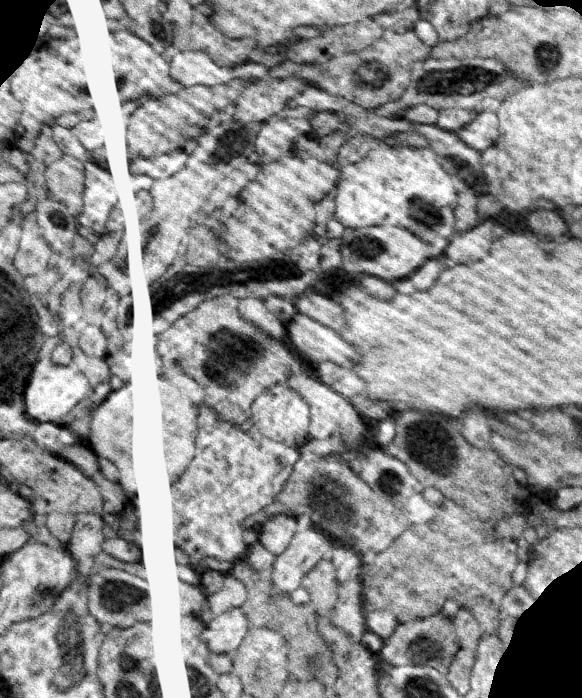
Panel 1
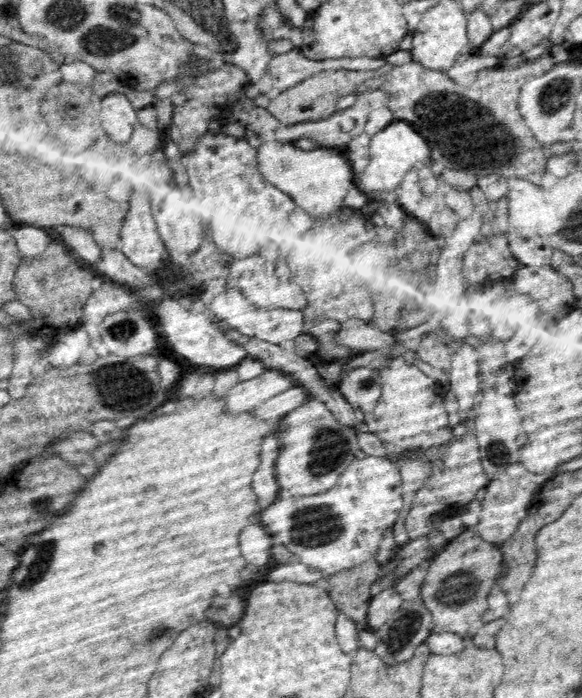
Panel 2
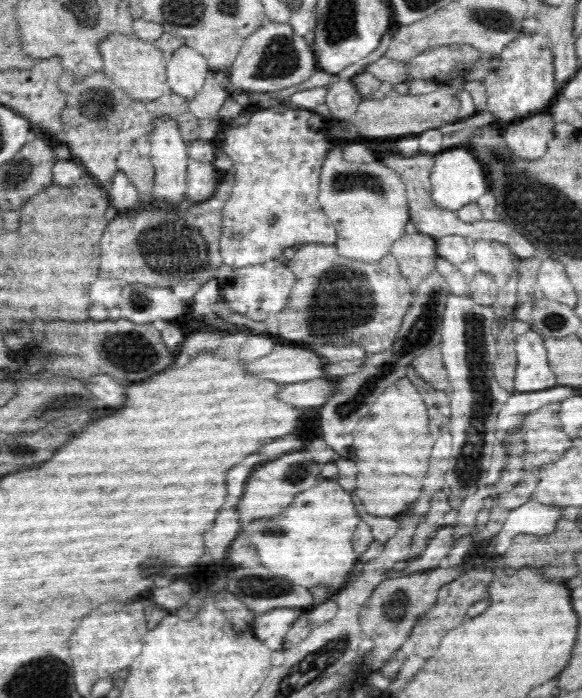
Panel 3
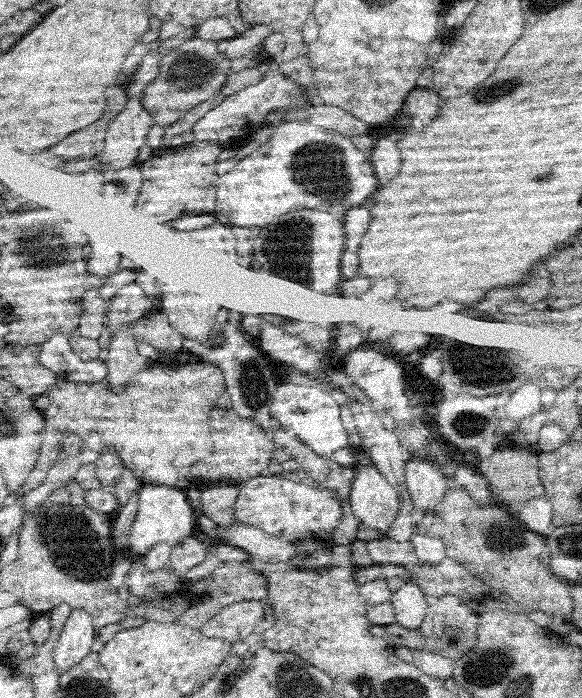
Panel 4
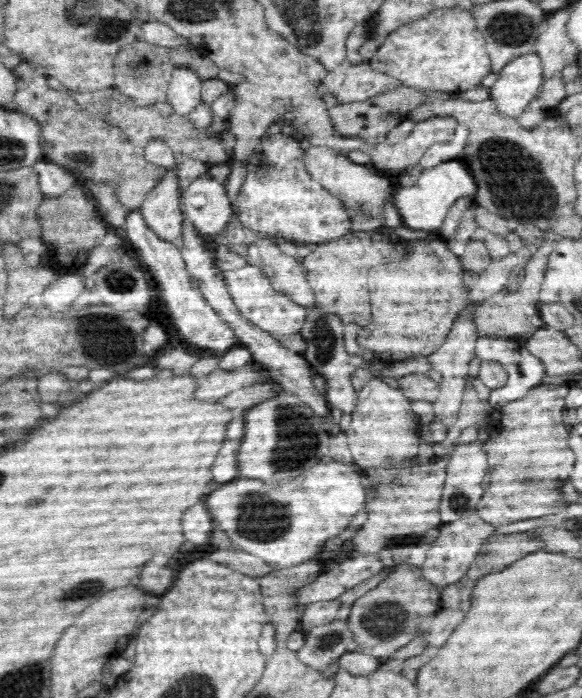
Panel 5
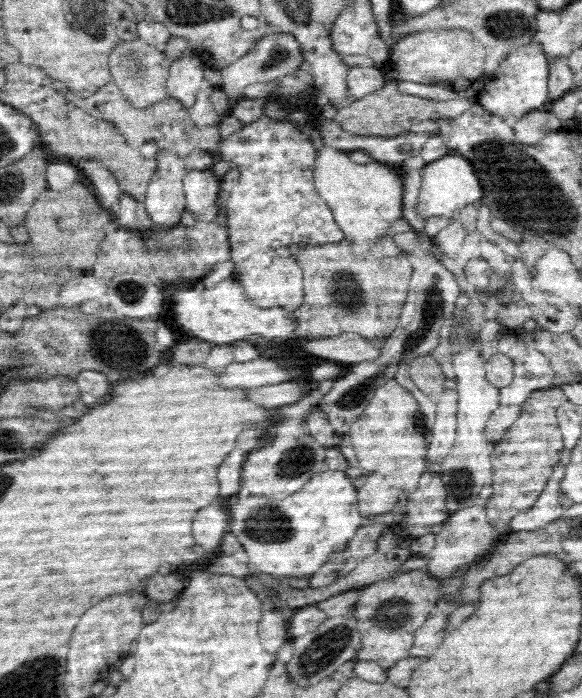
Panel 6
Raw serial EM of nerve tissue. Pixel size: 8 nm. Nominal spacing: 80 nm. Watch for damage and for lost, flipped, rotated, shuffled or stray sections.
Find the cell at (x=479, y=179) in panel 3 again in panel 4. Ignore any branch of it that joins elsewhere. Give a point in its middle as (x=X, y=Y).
(x=165, y=515)

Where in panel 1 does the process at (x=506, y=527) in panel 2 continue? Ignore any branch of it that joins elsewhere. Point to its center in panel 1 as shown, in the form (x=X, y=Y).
(x=260, y=98)

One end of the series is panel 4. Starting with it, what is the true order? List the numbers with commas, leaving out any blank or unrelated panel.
4, 5, 2, 6, 1, 3

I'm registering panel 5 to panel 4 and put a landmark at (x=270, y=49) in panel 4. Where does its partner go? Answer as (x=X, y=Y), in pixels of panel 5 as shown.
(x=302, y=634)

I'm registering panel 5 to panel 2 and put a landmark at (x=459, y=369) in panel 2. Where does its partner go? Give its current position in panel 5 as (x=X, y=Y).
(x=443, y=404)

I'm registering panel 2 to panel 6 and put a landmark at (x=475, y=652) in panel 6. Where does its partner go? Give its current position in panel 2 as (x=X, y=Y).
(x=549, y=602)

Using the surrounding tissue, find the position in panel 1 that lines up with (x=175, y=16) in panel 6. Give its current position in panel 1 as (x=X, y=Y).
(x=201, y=685)

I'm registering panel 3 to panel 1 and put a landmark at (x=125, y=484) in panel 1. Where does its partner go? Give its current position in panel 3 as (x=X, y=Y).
(x=336, y=153)

